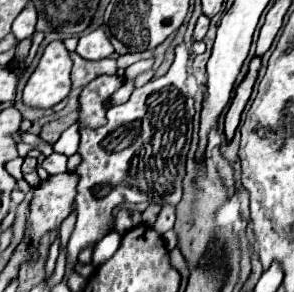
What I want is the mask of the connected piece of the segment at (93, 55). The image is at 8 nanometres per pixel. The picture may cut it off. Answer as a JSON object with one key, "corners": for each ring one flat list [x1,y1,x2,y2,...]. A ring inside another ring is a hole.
{"corners":[[99,27,87,35,83,35,79,39,79,45,77,45,77,53,83,57,83,59,89,59,89,61,99,61,99,59,105,59,113,53,113,45,109,43,105,31]]}

